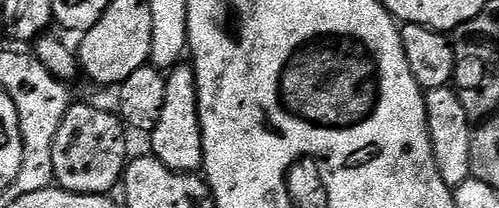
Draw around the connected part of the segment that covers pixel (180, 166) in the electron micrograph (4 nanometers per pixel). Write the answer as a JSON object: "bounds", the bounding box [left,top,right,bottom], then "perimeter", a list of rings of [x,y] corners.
{"bounds":[150,63,204,173],"perimeter":[[[180,63],[167,74],[166,103],[162,103],[162,119],[150,134],[152,140],[151,156],[176,173],[196,173],[204,167],[204,148],[202,147],[202,127],[200,108],[196,90],[196,73],[191,64]]]}

